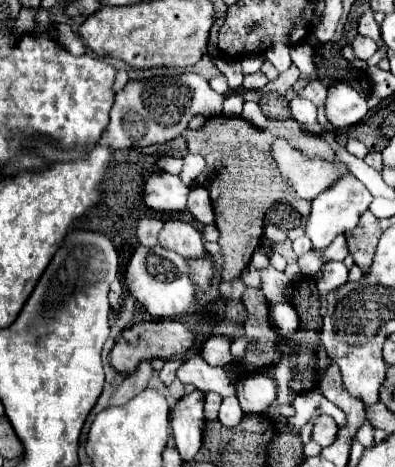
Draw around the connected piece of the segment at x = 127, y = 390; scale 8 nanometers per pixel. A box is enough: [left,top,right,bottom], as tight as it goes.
[111,361,153,405]

